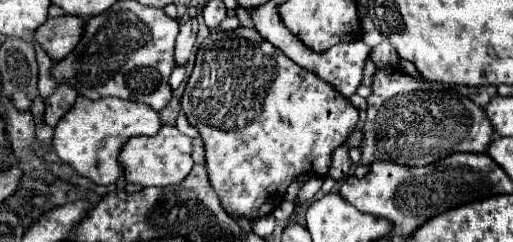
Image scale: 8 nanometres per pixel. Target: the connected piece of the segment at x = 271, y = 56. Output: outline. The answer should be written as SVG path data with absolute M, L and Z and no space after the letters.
M243 26L231 32L215 30L199 46L193 74L181 96L181 110L203 138L207 174L221 206L237 220L259 220L271 214L283 202L283 196L297 174L327 172L333 150L347 140L359 120L359 112L347 98L337 96L333 86L327 86L327 82L313 72L299 68L255 30Z

